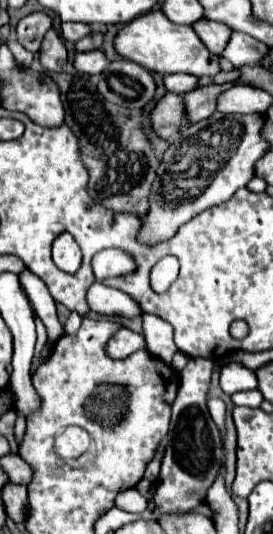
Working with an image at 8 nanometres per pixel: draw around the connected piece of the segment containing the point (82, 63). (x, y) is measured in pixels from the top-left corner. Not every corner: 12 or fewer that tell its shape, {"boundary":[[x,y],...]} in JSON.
{"boundary":[[102,51],[74,53],[74,69],[98,75],[108,65]]}

